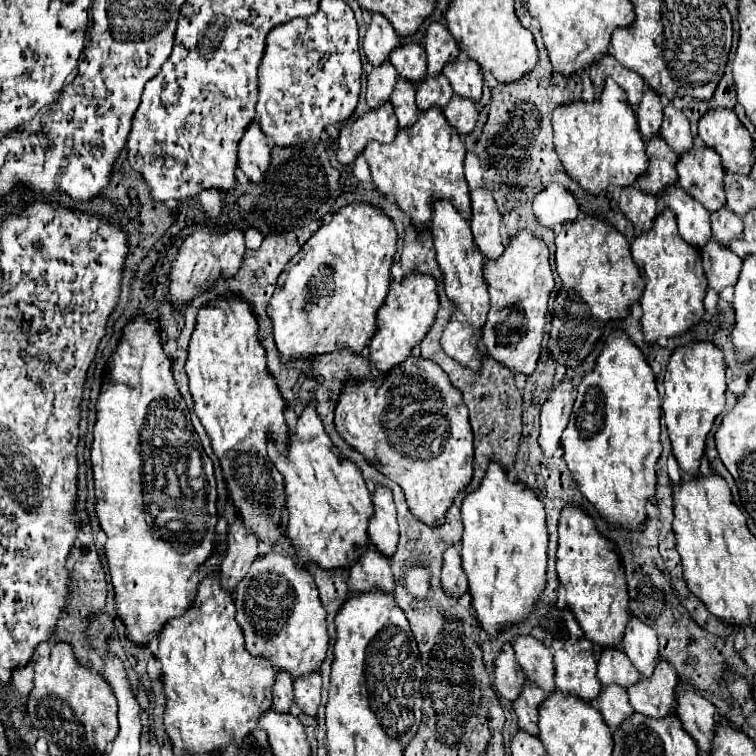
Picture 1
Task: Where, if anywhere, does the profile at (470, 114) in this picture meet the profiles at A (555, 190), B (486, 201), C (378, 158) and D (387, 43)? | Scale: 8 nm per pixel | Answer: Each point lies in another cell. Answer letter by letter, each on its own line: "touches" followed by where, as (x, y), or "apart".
A: apart
B: apart
C: touches (447, 121)
D: apart

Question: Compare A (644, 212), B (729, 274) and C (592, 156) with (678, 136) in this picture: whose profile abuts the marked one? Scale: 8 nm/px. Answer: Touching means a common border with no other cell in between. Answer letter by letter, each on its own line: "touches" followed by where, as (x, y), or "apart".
A: apart
B: apart
C: apart

